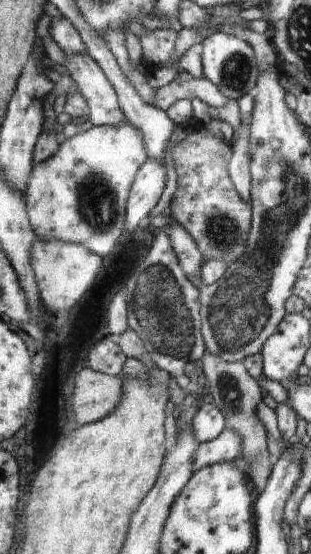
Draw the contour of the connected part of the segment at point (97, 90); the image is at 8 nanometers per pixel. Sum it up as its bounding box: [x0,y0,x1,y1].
[64,53,125,126]

